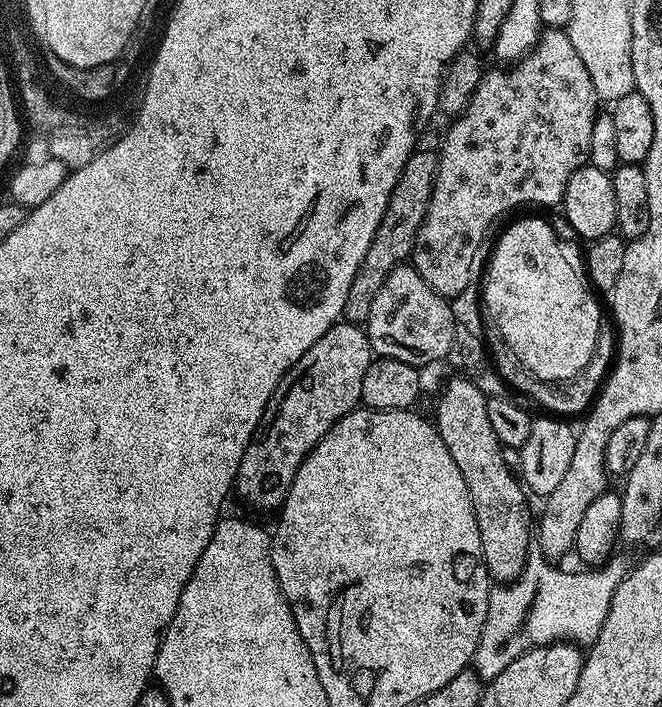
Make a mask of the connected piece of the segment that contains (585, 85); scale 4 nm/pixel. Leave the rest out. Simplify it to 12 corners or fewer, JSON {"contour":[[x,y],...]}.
{"contour":[[564,28],[485,71],[411,263],[460,296],[488,227],[559,205],[594,82]]}

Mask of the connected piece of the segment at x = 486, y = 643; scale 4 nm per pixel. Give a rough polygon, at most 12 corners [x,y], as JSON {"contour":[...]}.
{"contour":[[529,551],[489,591],[481,681],[529,648],[591,646],[630,571]]}

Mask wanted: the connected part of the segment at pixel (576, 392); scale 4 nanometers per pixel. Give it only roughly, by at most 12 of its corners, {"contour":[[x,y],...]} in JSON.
{"contour":[[601,323],[590,362],[559,382],[528,371],[499,334],[492,364],[515,392],[560,418],[587,413],[614,363],[618,336]]}

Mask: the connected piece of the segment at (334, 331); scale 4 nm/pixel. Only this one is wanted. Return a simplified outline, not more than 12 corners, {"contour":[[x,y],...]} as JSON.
{"contour":[[338,322],[280,379],[235,491],[279,509],[298,466],[361,403],[374,359]]}

